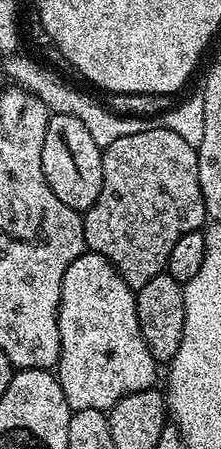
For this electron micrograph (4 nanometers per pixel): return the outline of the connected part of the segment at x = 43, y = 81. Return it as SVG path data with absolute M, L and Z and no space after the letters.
M42 63L37 69L31 69L27 73L27 81L21 84L20 88L28 90L35 95L49 109L50 114L75 115L75 119L83 122L83 127L87 127L91 139L102 150L108 145L115 143L123 135L139 135L139 131L151 131L152 129L166 129L175 131L185 142L192 145L203 143L204 116L203 99L199 95L193 95L186 99L182 105L177 105L174 109L169 109L166 113L161 113L158 117L120 117L117 113L109 113L105 105L100 105L89 93L80 93L77 89L72 89L63 78L57 73L49 70L49 65Z

